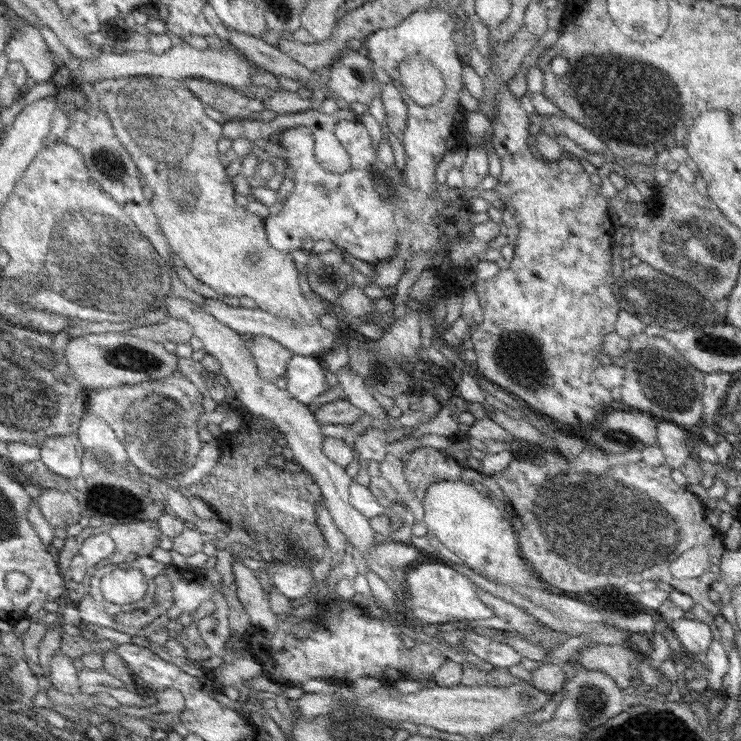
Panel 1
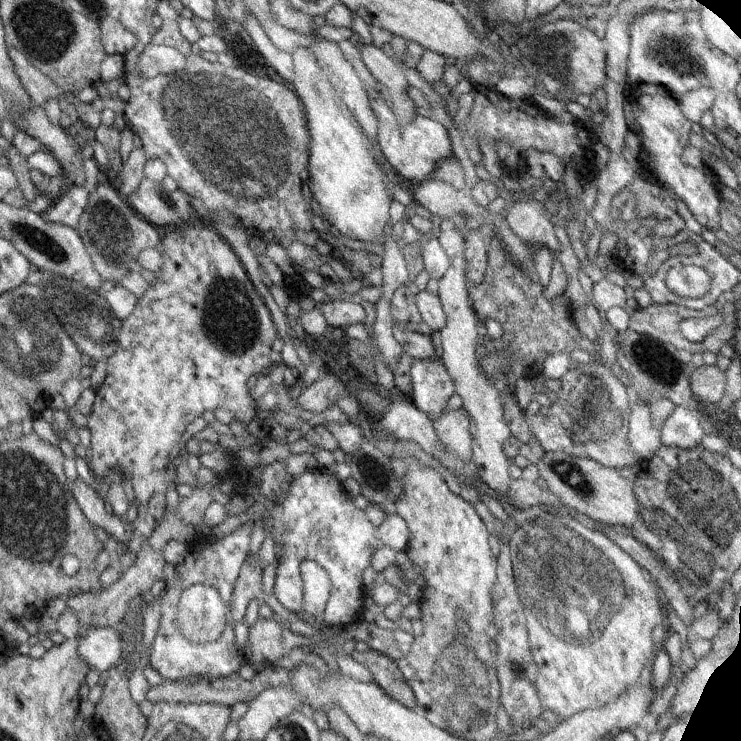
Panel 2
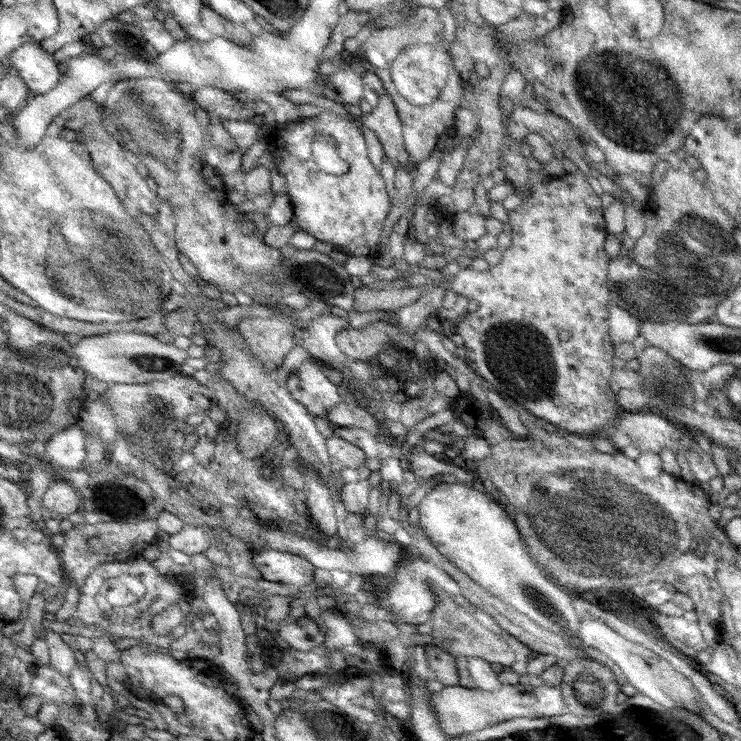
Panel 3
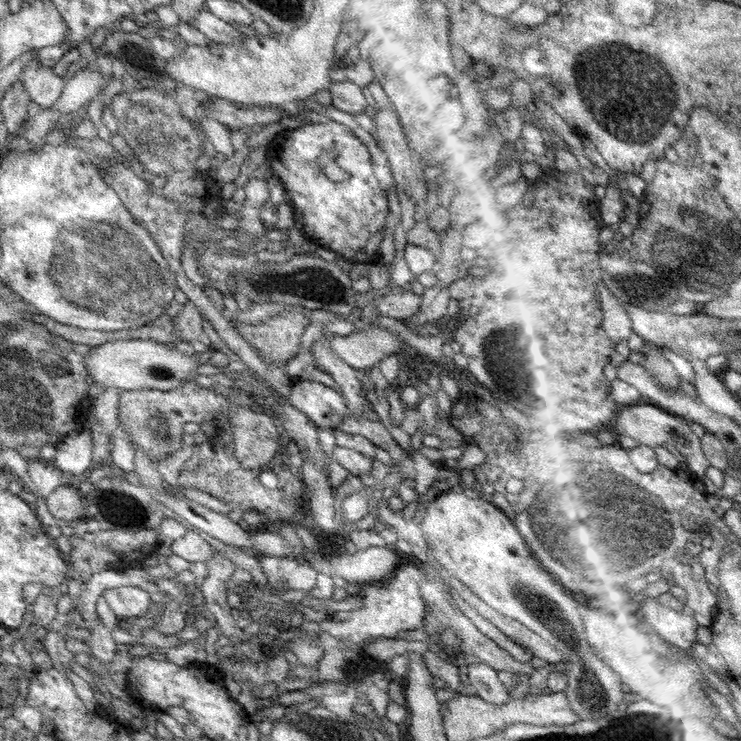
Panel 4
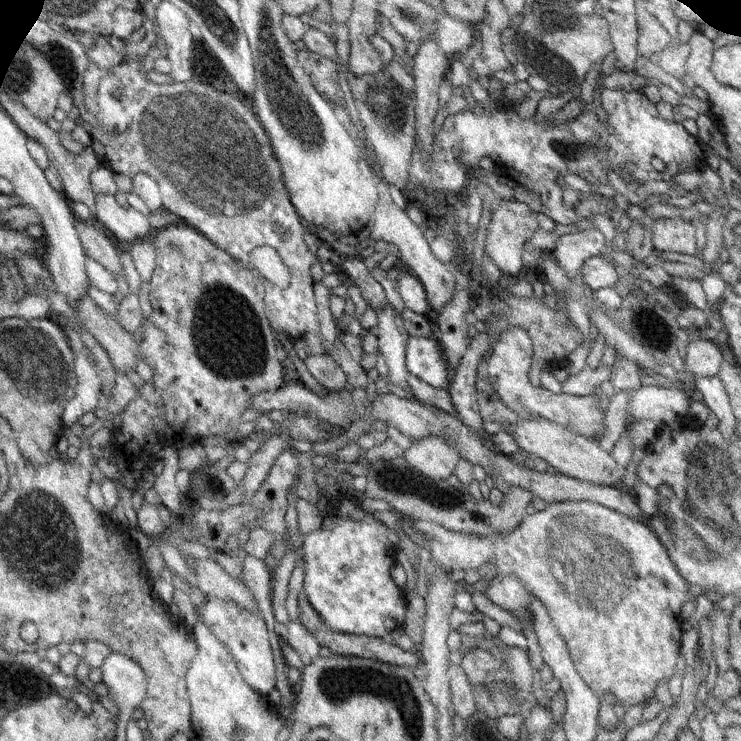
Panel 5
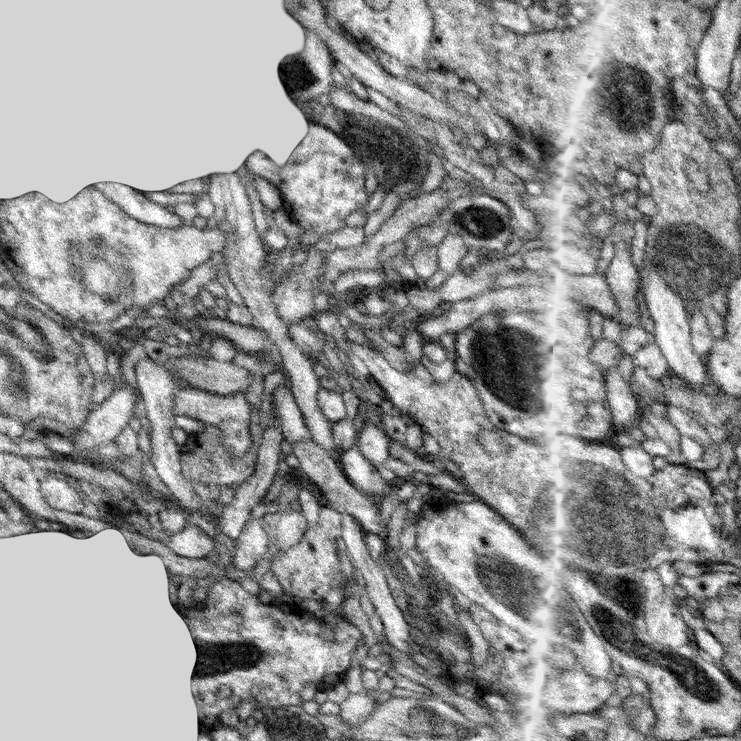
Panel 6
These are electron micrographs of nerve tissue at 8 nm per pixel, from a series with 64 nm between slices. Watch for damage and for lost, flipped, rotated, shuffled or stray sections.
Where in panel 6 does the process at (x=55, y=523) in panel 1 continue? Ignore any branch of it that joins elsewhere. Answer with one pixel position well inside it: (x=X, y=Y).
(x=61, y=495)

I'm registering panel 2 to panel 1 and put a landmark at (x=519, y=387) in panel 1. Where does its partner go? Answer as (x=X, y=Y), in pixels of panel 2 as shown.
(x=243, y=292)

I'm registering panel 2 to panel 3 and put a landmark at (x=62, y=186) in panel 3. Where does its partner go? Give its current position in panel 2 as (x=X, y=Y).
(x=570, y=669)

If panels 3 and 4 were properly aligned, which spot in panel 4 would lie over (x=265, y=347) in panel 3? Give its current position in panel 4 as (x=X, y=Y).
(x=268, y=355)

